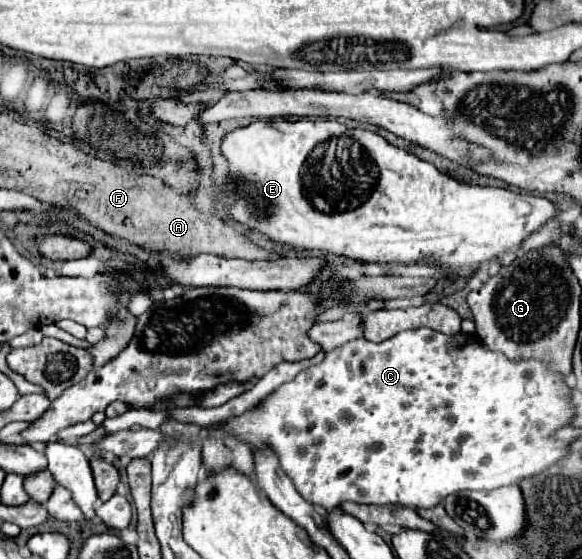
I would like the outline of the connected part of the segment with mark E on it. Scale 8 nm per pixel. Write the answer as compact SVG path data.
M301 119L301 121L255 121L249 127L243 129L235 129L231 131L223 145L223 155L229 159L229 167L231 173L237 177L241 177L241 191L239 197L231 203L229 211L231 217L243 225L247 225L253 231L263 233L267 239L275 241L275 243L283 243L283 245L291 245L291 247L305 247L305 249L317 249L317 251L325 251L325 253L335 253L335 255L343 255L349 259L359 259L359 261L375 261L375 263L419 263L421 259L439 263L443 267L447 267L449 275L455 275L455 267L467 267L471 273L475 273L479 269L481 263L485 263L487 259L503 253L503 251L511 251L517 249L521 245L521 241L537 231L545 221L549 221L555 215L555 207L551 201L547 201L545 197L539 195L527 195L527 193L515 193L509 189L499 189L499 187L479 187L479 185L469 185L469 183L461 183L453 177L447 177L443 173L439 173L431 163L425 163L421 159L417 159L415 155L407 153L405 149L397 149L393 145L389 145L381 135L365 131L365 129L347 129L345 125L341 125L335 119Z

